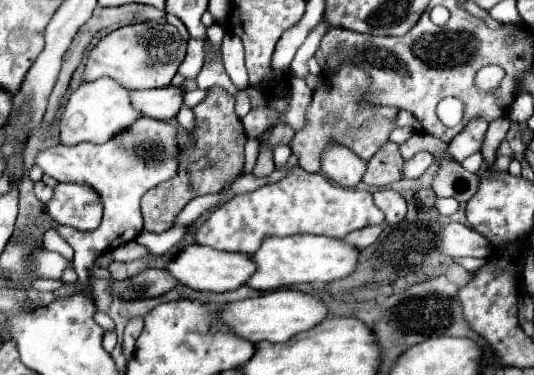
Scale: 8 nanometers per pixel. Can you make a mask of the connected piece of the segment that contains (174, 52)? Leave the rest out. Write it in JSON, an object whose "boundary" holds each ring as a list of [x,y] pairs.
{"boundary":[[[148,21],[138,25],[126,25],[110,35],[102,37],[90,51],[84,71],[84,81],[96,81],[100,77],[112,77],[126,89],[156,89],[170,85],[180,63],[186,55],[186,41],[176,27],[162,21]]]}

